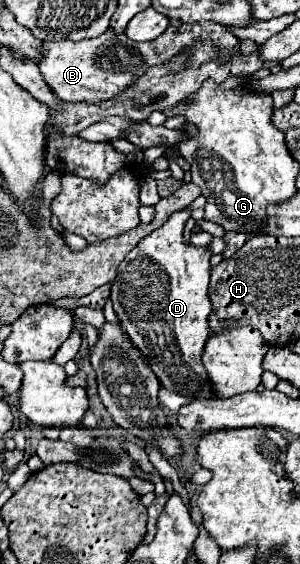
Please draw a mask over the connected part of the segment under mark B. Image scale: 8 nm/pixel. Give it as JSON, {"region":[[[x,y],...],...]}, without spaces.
{"region":[[[172,20],[162,36],[150,42],[134,42],[126,34],[116,36],[112,30],[104,32],[98,38],[88,38],[80,42],[72,40],[58,40],[58,42],[42,42],[44,60],[40,62],[40,72],[44,74],[44,80],[48,80],[48,86],[60,96],[64,102],[90,102],[100,104],[114,96],[118,96],[124,88],[130,88],[136,84],[140,76],[146,74],[148,68],[160,66],[170,62],[178,52],[182,52],[190,42],[198,40],[212,40],[218,48],[216,62],[222,66],[236,58],[238,54],[238,38],[232,34],[228,26],[216,24],[216,22],[196,22],[196,24],[184,24],[180,20]]]}

